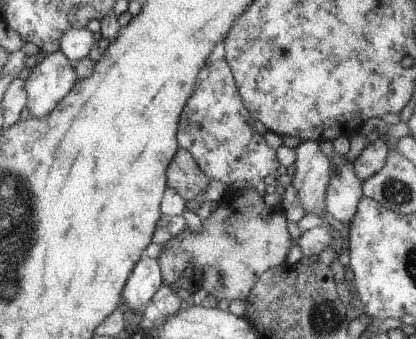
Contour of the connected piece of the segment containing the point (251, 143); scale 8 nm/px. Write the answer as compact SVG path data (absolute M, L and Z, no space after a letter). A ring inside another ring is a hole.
M220 53L200 74L194 96L187 102L179 122L178 142L195 157L200 170L211 180L232 185L236 181L255 182L267 176L277 177L278 158L264 138L250 128L250 114L239 93L234 71Z

